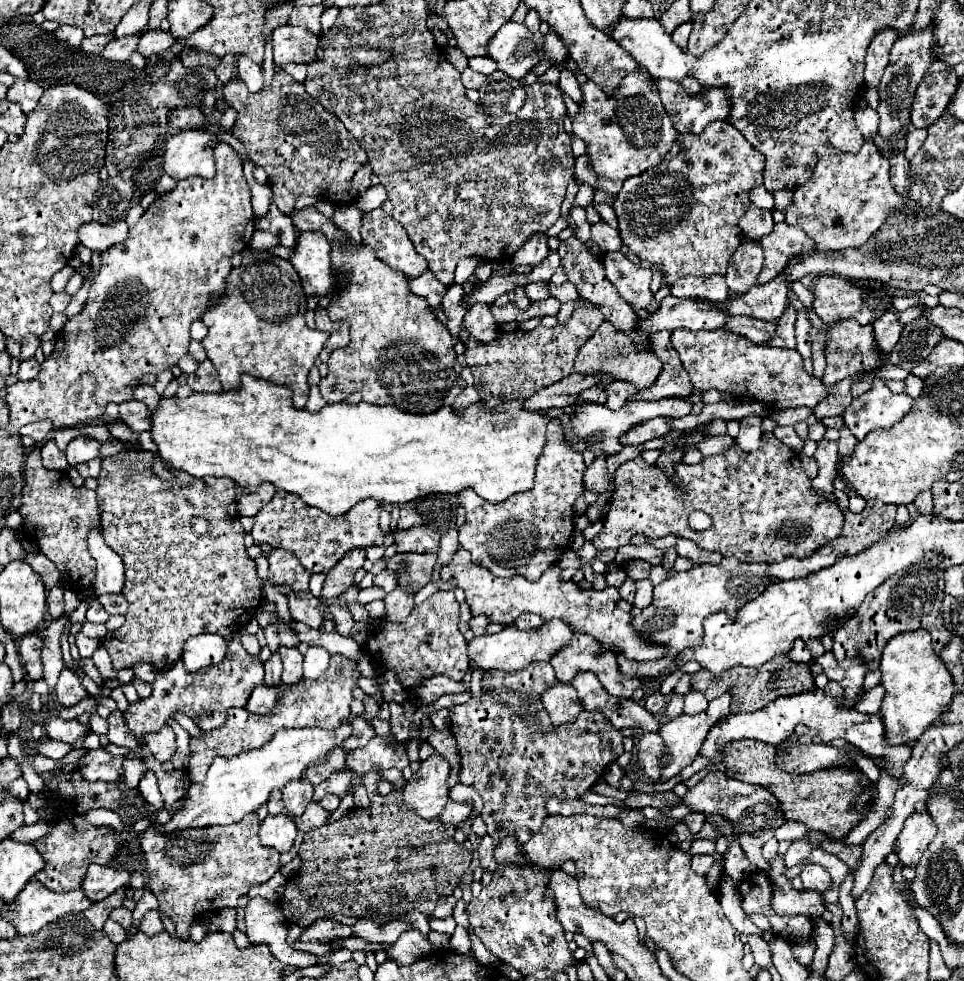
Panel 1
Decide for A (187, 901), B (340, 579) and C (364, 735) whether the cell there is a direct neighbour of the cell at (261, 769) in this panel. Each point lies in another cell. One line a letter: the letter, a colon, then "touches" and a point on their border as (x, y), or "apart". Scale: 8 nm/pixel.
A: touches (202, 826)
B: apart
C: touches (348, 736)

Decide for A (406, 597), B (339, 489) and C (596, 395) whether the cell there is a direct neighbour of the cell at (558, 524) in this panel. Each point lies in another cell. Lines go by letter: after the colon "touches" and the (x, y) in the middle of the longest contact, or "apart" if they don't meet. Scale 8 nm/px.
A: apart
B: touches (519, 491)
C: apart

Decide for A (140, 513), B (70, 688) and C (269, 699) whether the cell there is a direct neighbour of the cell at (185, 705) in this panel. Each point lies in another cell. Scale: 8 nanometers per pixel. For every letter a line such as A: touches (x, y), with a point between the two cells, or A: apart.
A: touches (170, 666)
B: apart
C: touches (251, 693)

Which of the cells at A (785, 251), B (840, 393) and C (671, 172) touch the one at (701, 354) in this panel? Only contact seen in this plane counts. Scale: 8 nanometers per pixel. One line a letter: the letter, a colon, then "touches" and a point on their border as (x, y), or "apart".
A: apart
B: touches (825, 397)
C: apart

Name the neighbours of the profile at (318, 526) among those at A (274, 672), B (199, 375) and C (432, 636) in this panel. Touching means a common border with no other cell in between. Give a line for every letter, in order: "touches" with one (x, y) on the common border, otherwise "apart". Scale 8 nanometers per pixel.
A: apart
B: apart
C: apart

